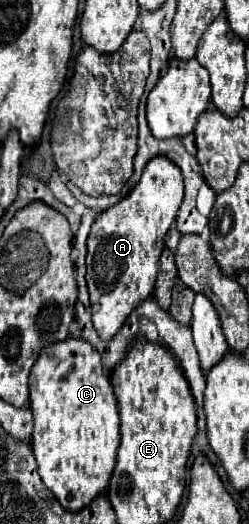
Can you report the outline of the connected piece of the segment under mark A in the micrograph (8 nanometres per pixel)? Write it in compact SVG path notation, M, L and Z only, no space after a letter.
M153 157L143 175L141 181L135 185L135 189L119 201L115 207L103 211L97 221L91 227L91 235L87 241L87 287L91 295L91 319L101 335L101 339L113 339L117 331L125 325L131 311L141 305L147 297L153 295L157 271L159 271L159 257L163 251L163 237L167 235L169 227L175 223L179 207L183 201L183 175L177 165L173 165L165 157Z

